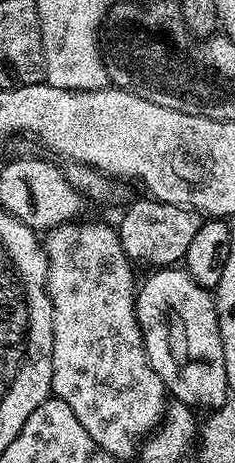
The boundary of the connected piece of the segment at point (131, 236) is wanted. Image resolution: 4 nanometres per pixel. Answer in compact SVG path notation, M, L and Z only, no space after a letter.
M141 195L137 201L130 202L128 210L121 215L118 232L128 260L137 266L176 267L183 262L190 242L193 241L194 235L198 235L200 224L201 214L186 205L162 203L155 201L153 197Z

